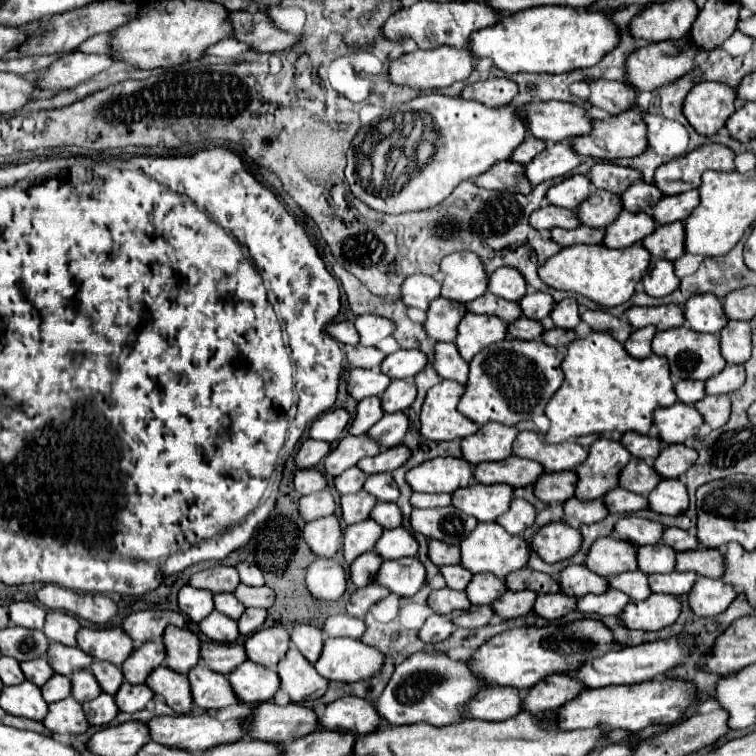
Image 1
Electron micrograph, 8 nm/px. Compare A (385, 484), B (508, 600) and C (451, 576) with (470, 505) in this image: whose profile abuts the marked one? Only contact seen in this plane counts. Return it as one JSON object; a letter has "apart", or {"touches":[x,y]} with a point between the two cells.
{"A":"apart","B":"apart","C":"apart"}

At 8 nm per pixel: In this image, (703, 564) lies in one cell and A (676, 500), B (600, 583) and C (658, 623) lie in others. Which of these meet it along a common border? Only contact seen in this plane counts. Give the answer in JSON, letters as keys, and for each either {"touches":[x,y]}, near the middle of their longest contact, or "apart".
{"A":"apart","B":"apart","C":"apart"}

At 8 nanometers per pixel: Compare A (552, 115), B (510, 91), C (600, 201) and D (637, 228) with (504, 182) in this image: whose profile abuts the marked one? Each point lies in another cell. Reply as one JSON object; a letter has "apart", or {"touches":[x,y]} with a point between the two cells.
{"A":"apart","B":"apart","C":"apart","D":"apart"}

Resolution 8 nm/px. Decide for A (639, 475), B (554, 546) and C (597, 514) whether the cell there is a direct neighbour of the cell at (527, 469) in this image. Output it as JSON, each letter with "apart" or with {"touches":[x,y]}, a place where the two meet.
{"A":"apart","B":"apart","C":"apart"}

